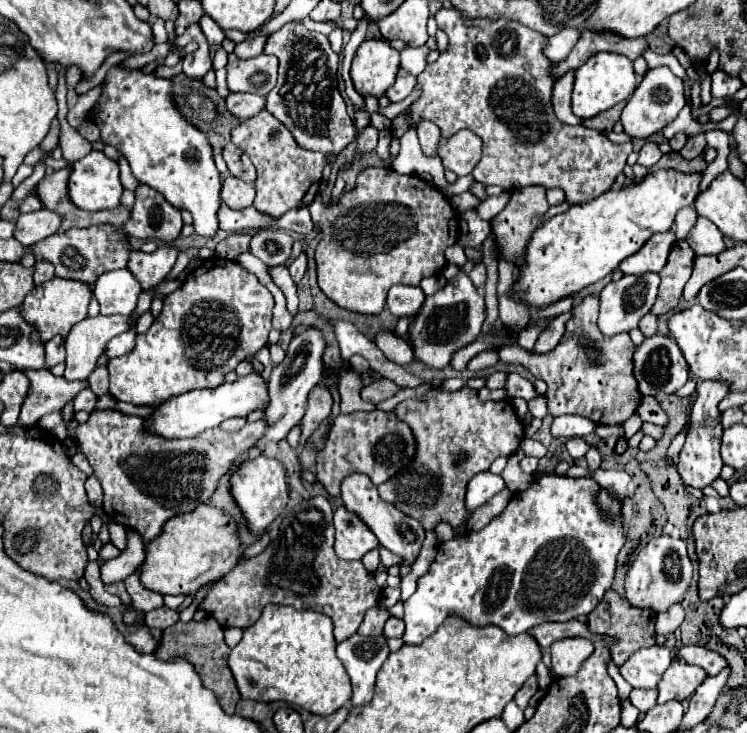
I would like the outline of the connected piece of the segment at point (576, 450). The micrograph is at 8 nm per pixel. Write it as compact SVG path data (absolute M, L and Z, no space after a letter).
M580 437L569 439L566 442L565 446L570 456L573 458L583 457L590 447L590 445L587 444L586 441Z

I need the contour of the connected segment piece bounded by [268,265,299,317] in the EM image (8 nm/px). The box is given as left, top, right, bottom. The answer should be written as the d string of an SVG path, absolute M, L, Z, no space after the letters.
M285 266L269 267L269 274L274 283L282 290L286 299L286 308L292 316L296 316L299 306L297 286Z

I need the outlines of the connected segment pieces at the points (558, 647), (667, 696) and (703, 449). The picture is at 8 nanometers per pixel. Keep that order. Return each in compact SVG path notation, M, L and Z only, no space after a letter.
M572 637L552 643L550 655L552 655L552 673L554 677L570 677L576 675L584 661L592 655L594 645L588 639Z
M674 659L658 685L658 693L660 693L658 703L666 703L672 699L676 701L688 699L698 689L698 685L702 685L706 675L708 673L704 669L698 669L696 665L686 665L686 661Z
M698 381L696 385L696 401L692 407L692 415L690 415L690 431L686 437L686 443L680 451L678 457L678 473L682 477L682 481L690 487L698 487L704 489L706 485L710 485L716 477L720 477L720 469L722 469L722 457L720 457L720 439L722 439L722 423L720 423L720 411L718 411L718 403L726 397L728 387L726 383L720 381Z

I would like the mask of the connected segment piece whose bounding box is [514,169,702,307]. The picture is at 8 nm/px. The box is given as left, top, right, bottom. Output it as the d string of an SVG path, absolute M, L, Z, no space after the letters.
M662 169L644 181L610 189L594 201L572 205L566 213L548 219L530 239L526 265L516 277L514 291L528 305L542 307L610 275L626 257L638 253L654 233L666 233L682 207L694 203L700 193L702 173Z

